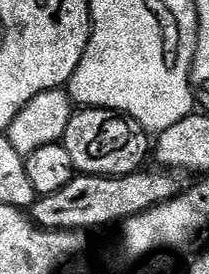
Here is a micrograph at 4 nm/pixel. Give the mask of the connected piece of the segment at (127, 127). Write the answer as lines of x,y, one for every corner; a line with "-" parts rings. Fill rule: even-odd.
79,108
71,115
67,131
61,137
61,144
66,146
68,155
72,155
72,163
79,174
87,177
126,177
137,173
147,164
146,156
152,153
152,137
136,119
117,113
115,109

